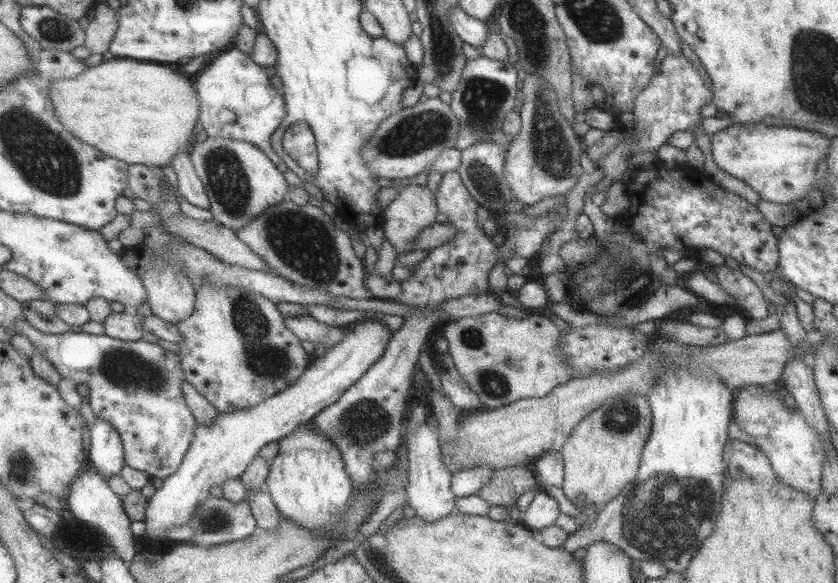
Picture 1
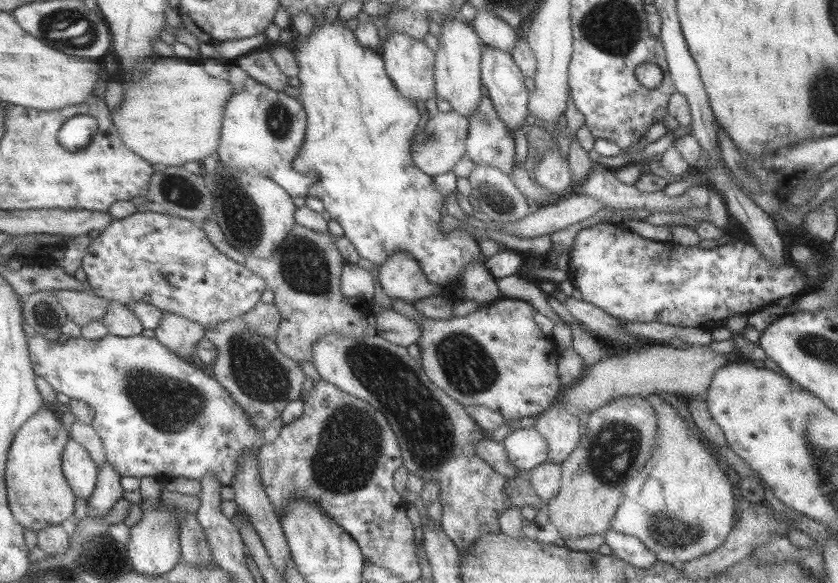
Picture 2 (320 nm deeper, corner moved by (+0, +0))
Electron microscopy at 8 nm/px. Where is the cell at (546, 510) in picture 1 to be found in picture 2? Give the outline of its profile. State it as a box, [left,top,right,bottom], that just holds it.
[526,461,561,504]

